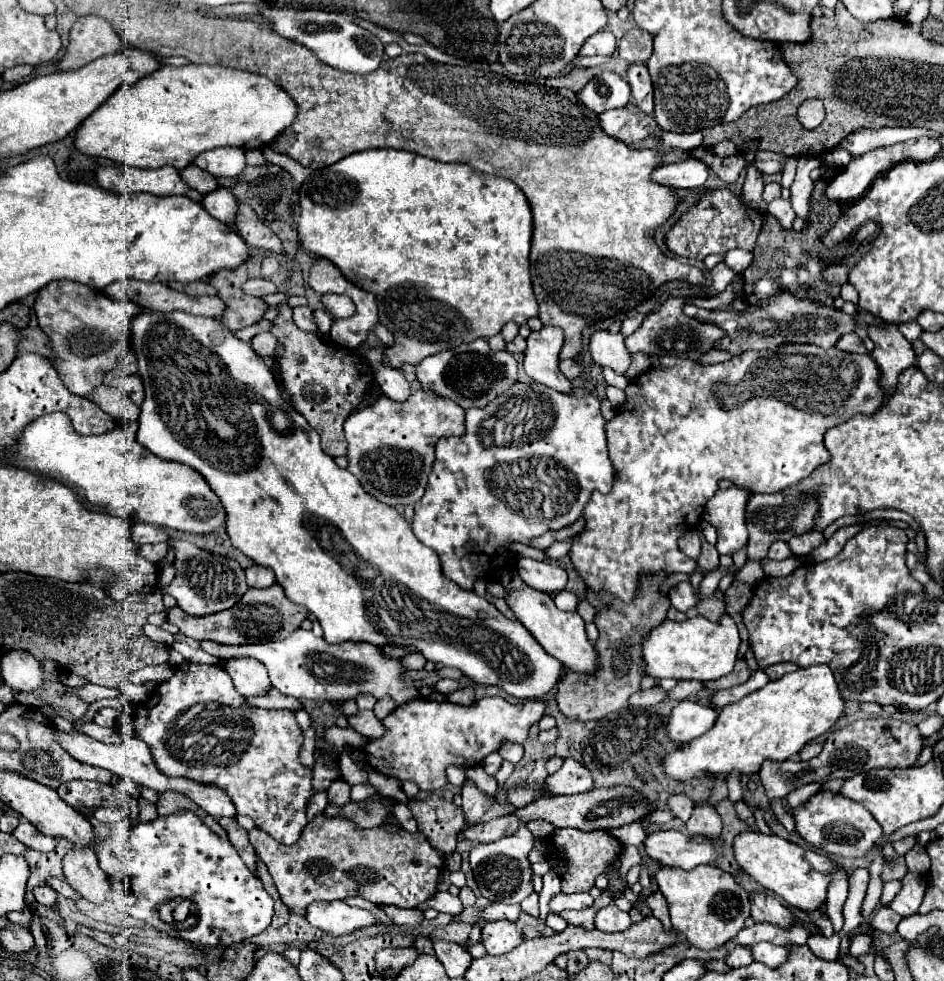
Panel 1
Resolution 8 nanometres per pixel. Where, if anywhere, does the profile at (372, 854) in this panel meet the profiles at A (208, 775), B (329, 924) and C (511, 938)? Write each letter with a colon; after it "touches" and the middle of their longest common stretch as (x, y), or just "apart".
A: touches (282, 842)
B: touches (321, 900)
C: apart

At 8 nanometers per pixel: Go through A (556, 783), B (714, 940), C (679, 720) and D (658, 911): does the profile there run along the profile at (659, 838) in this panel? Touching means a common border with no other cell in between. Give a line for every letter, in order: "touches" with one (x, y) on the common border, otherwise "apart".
A: apart
B: touches (684, 868)
C: apart
D: apart

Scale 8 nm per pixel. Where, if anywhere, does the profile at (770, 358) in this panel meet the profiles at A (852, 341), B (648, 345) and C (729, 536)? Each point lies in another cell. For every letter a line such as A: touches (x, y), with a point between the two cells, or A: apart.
A: touches (849, 351)
B: touches (677, 357)
C: touches (707, 502)

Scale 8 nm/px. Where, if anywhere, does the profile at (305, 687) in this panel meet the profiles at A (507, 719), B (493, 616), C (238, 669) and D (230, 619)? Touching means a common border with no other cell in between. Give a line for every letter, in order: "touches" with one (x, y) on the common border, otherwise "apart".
A: touches (409, 700)
B: touches (351, 641)
C: touches (259, 662)
D: touches (249, 642)

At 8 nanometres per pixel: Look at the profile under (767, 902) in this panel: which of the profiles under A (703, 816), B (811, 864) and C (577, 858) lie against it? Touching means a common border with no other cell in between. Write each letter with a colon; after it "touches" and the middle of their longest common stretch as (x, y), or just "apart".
A: apart
B: touches (781, 899)
C: apart

